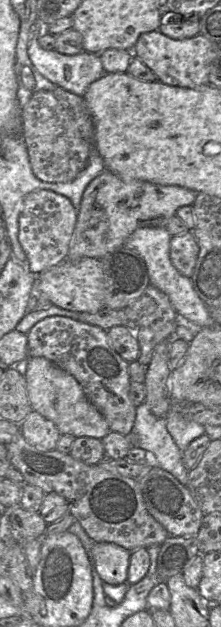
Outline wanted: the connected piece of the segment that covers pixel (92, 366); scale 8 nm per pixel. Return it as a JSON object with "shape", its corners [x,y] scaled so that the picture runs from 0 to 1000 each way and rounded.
{"shape":[[[222,504],[172,512],[122,531],[122,563],[136,569],[204,569],[330,598],[471,663],[498,687],[588,695],[615,648],[584,633],[584,581],[498,550],[484,528],[294,504]]]}

